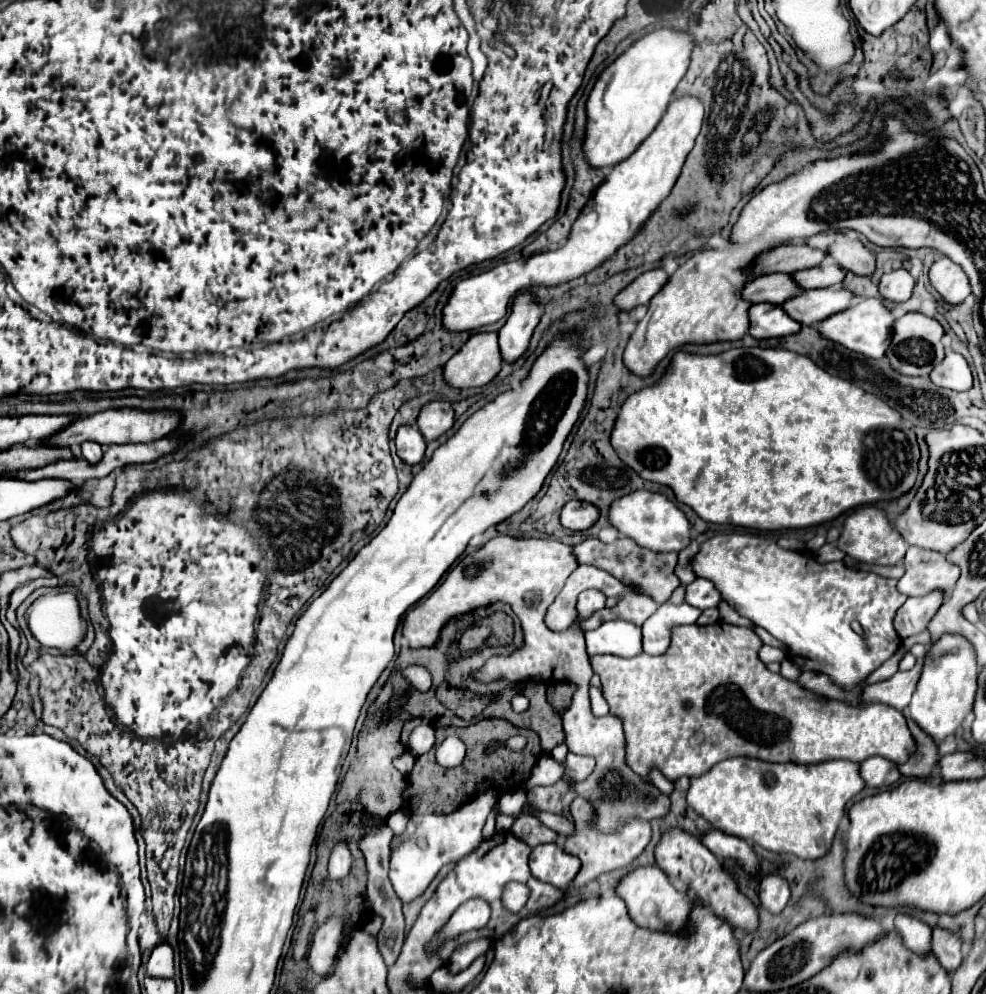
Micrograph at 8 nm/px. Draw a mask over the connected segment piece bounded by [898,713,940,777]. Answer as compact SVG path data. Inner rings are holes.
M906 713L906 719L908 719L908 727L912 731L912 735L916 739L918 751L904 765L900 765L898 769L904 777L928 777L936 769L938 759L940 759L938 757L938 745L928 733L924 733L916 725L916 721L912 721L912 717L908 713Z

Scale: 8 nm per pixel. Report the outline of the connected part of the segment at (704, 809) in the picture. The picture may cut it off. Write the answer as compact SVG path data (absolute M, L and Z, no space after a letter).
M732 757L714 765L708 773L690 781L688 805L706 817L710 825L728 835L740 837L752 845L760 845L774 853L794 853L800 859L820 859L828 853L838 825L846 813L846 803L864 789L860 763L854 761L824 761L816 765L800 763L764 763L760 759Z

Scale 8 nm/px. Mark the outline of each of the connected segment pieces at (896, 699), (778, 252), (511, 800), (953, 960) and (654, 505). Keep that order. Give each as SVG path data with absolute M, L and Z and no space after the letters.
M918 659L916 665L910 671L898 671L898 673L894 673L886 681L868 685L864 689L862 699L866 703L880 701L880 703L892 705L892 707L896 707L896 709L902 711L910 703L910 697L912 697L912 693L916 689L916 681L918 681L920 671L922 671L922 661L924 659Z
M806 243L782 245L782 247L776 247L768 253L762 253L762 257L758 259L758 263L754 267L754 273L756 275L764 275L764 273L772 273L772 271L796 273L796 271L802 271L802 269L818 267L826 259L828 259L828 251L814 249Z
M522 789L514 792L504 791L498 800L500 812L506 815L520 815L526 799L526 791Z
M932 927L932 953L948 973L962 961L960 945L960 937L954 937L954 933L948 929Z
M646 489L628 493L626 497L616 499L610 505L608 513L610 525L614 525L622 535L632 537L638 545L646 549L660 549L660 551L682 551L690 543L690 523L686 515L664 495L652 493Z

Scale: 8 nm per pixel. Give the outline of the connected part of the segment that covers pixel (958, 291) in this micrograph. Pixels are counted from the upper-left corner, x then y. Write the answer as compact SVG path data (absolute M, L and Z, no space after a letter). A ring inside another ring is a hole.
M940 257L930 267L930 283L932 287L950 303L962 303L970 295L970 283L962 269L956 263L948 261L948 257Z

